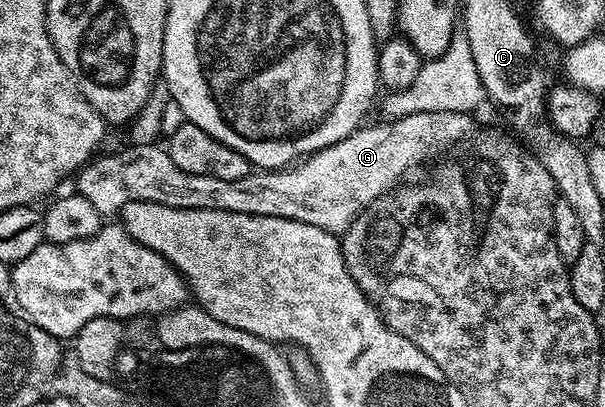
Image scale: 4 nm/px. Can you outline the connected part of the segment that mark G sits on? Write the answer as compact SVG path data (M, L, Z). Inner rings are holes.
M420 111L420 115L404 115L404 119L382 123L386 125L366 123L352 135L340 139L340 143L309 154L293 167L252 171L244 175L244 179L231 181L216 179L216 175L192 175L192 171L176 167L169 152L163 146L161 149L161 144L131 144L128 149L108 157L99 156L87 164L77 174L76 191L103 215L118 215L128 203L147 201L177 209L236 211L240 215L296 219L341 235L371 202L403 180L400 167L404 155L413 155L433 143L446 143L459 138L458 135L472 132L474 123L471 119L470 113Z

